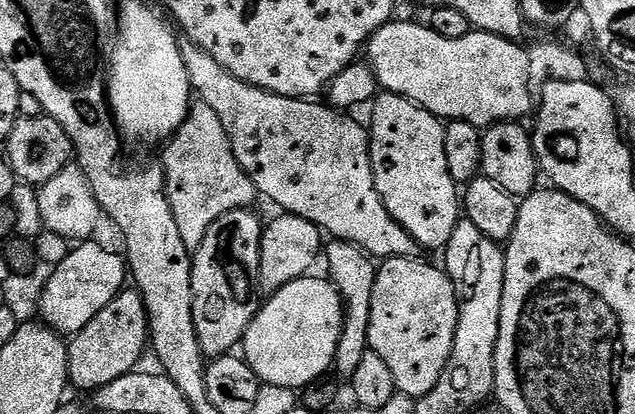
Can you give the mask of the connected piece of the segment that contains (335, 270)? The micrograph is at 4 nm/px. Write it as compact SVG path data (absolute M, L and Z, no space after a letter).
M333 240L326 243L323 248L323 260L329 263L328 279L333 281L333 285L339 290L341 300L345 304L345 321L339 338L339 346L335 350L333 359L335 372L338 377L351 378L355 374L356 368L359 367L363 354L371 351L369 347L371 294L375 286L378 265L368 252L364 252L357 244L346 240Z

